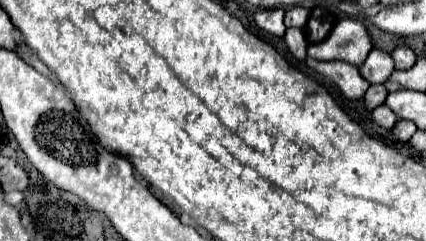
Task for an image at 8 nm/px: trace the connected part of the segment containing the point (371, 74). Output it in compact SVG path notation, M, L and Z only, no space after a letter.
M373 49L369 53L369 57L365 59L365 63L359 67L359 71L373 85L375 83L385 83L389 79L389 75L395 71L395 63L391 61L389 53L385 53L381 49Z

